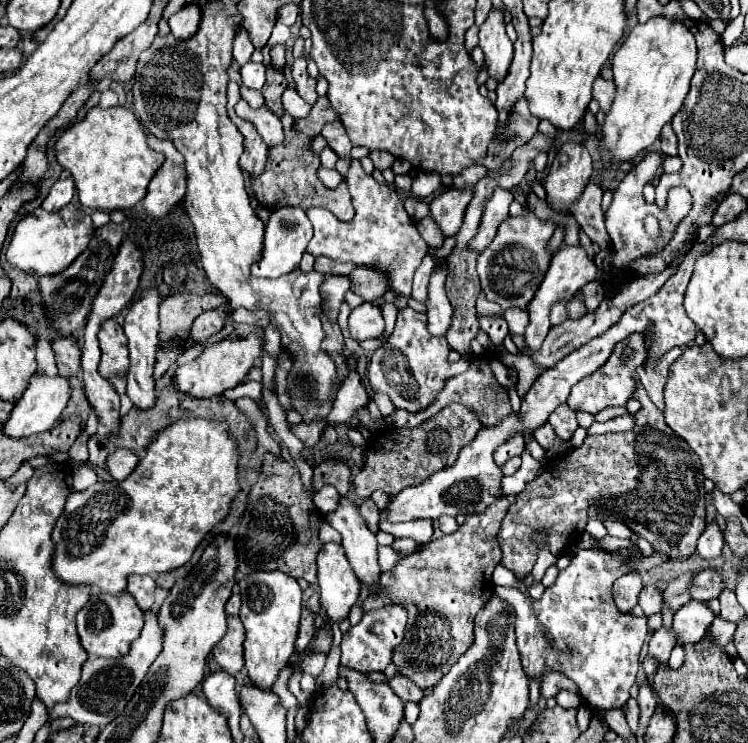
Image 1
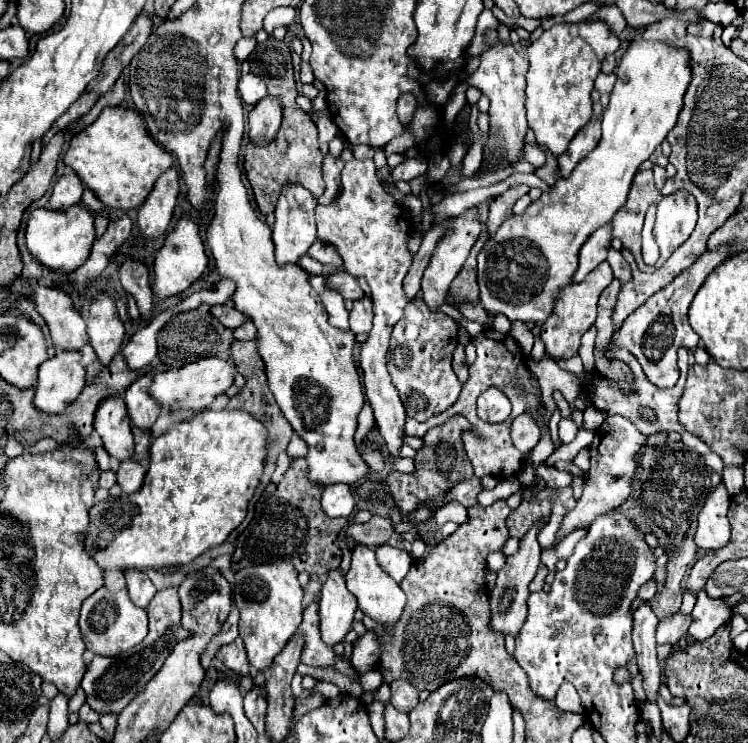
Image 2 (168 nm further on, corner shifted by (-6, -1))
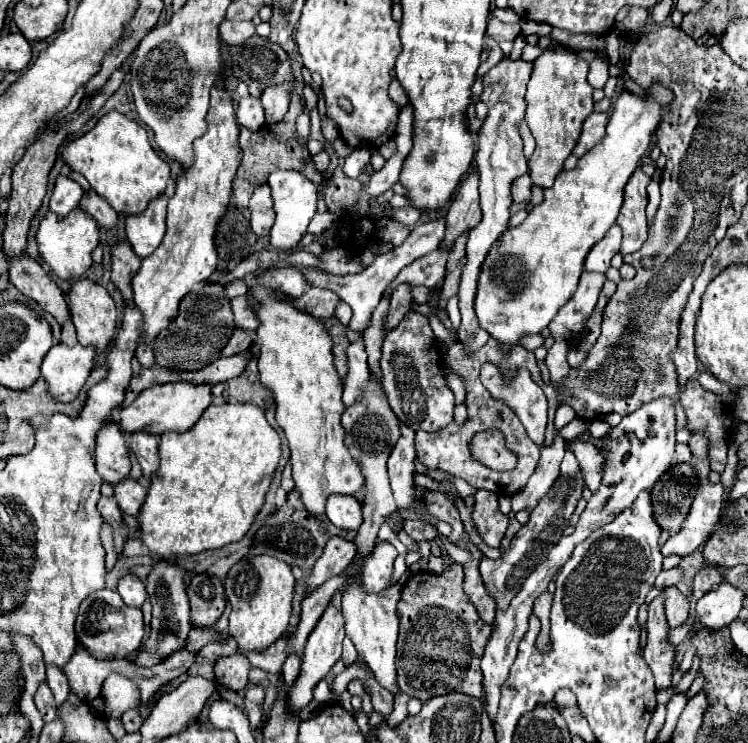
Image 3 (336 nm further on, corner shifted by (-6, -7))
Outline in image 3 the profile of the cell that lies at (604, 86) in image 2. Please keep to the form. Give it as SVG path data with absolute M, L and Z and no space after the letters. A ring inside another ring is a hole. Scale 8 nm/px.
M602 48L594 50L596 58L590 62L590 72L588 72L588 82L592 88L604 88L606 80L608 80L608 62L606 62L606 54Z

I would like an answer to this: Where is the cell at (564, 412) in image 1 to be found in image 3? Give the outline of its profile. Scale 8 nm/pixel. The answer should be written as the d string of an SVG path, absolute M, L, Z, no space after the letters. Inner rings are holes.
M572 442L570 448L572 448L574 456L578 458L578 464L580 464L582 472L584 472L588 490L596 492L596 488L600 488L600 476L602 476L602 468L604 468L604 456L590 442L576 442L576 444Z

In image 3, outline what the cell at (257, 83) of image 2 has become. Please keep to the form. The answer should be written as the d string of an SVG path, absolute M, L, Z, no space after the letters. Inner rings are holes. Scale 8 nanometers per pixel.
M246 96L246 98L240 98L238 102L238 110L236 110L236 118L238 118L238 124L256 132L264 126L264 108L260 104L258 98L254 96Z

